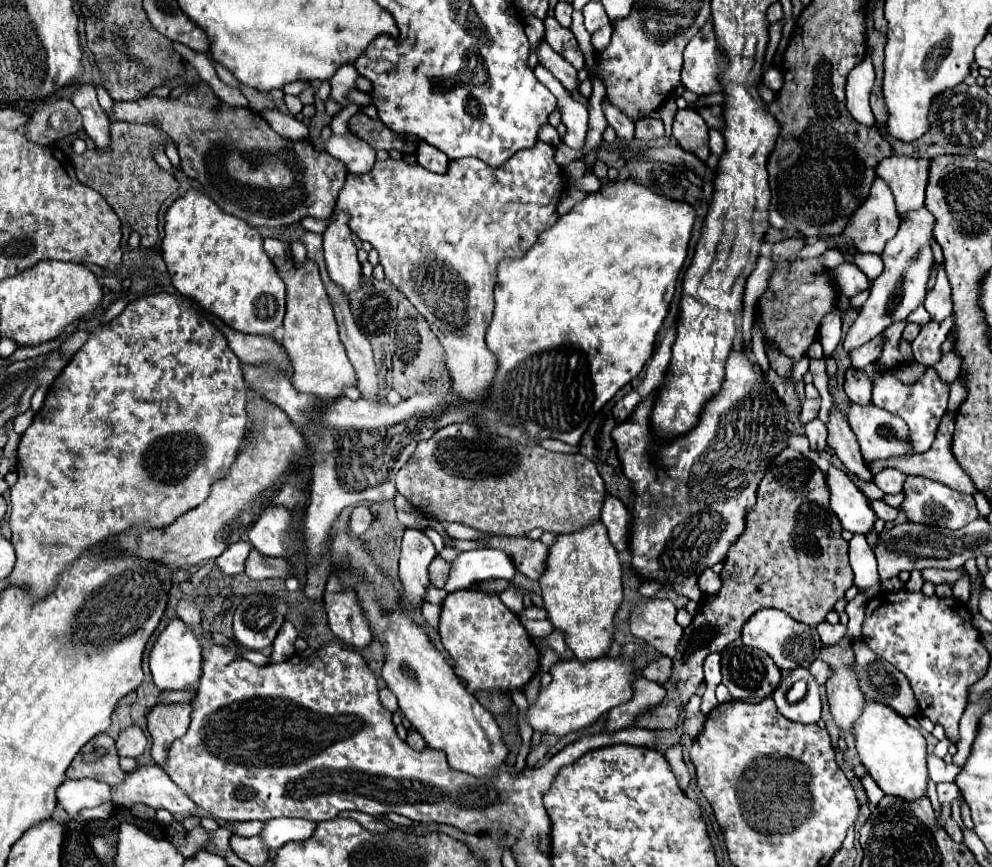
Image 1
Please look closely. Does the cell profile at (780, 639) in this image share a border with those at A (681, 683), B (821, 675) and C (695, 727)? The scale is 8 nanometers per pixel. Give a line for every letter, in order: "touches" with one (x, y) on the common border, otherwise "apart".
A: touches (776, 609)
B: touches (813, 661)
C: apart

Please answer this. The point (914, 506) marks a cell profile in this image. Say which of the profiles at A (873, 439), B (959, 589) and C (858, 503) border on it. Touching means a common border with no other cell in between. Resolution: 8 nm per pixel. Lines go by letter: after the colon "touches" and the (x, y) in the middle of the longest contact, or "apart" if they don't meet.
A: apart
B: apart
C: apart

